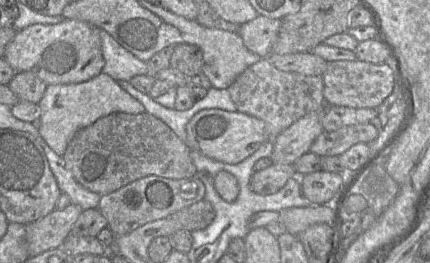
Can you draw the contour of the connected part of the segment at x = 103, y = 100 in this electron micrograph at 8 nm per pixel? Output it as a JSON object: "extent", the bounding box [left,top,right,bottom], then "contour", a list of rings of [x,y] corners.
{"extent":[37,72,146,156],"contour":[[[104,72],[80,83],[48,85],[39,102],[39,107],[40,117],[37,122],[39,135],[60,156],[64,155],[69,142],[79,130],[91,125],[99,118],[114,112],[129,114],[146,112],[142,103]]]}

